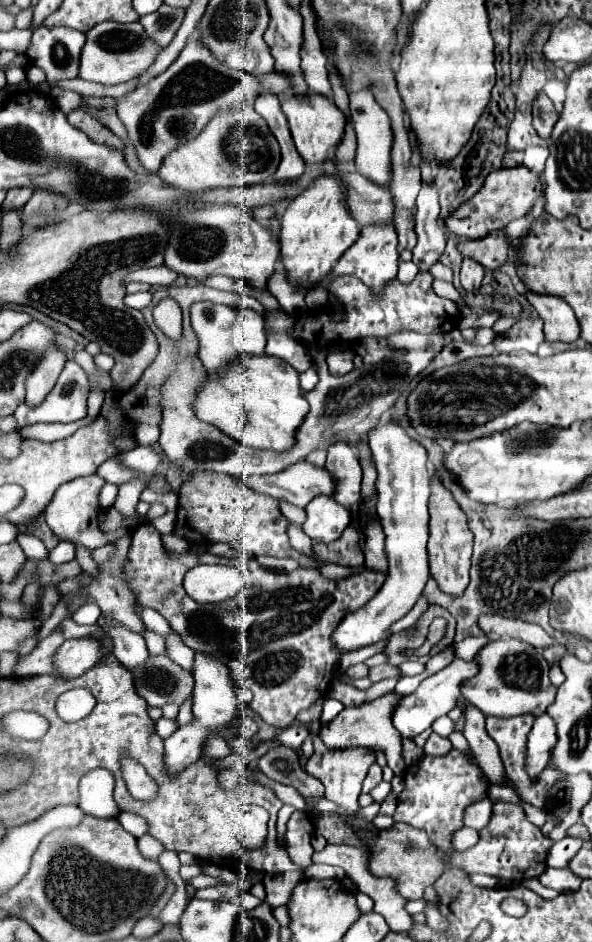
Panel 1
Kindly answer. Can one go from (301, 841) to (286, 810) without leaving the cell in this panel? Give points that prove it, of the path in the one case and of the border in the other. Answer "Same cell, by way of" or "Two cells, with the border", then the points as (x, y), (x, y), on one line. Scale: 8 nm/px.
Two cells, with the border (285, 848), (285, 830), (287, 830), (287, 822), (289, 821), (289, 818), (291, 818), (291, 814), (293, 814), (293, 812), (295, 812), (296, 810)

